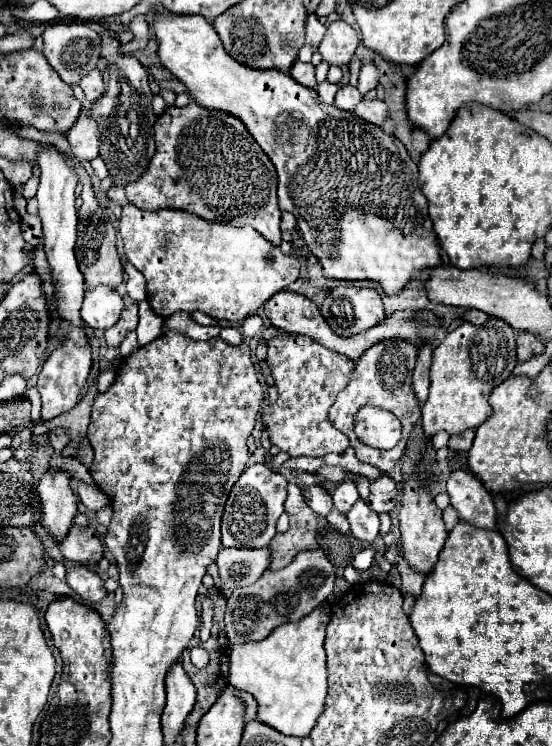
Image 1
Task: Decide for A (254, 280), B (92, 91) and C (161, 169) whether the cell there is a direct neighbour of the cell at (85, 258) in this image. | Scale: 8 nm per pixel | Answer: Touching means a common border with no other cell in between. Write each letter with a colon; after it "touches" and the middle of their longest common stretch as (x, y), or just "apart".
A: touches (117, 232)
B: apart
C: apart

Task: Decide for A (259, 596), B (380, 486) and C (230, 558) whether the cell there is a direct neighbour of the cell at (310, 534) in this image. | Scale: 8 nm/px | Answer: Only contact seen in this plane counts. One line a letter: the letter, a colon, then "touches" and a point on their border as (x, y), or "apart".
A: touches (293, 558)
B: apart
C: touches (270, 557)

